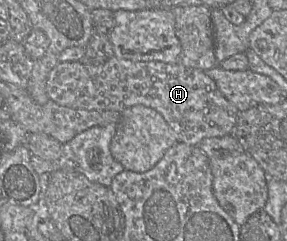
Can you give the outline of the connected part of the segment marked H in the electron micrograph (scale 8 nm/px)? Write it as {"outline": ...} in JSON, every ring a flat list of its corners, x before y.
{"outline":[[113,56,101,65,86,65,81,61,59,62,49,73,46,93,61,106,85,110,111,110,121,113,125,108,144,105,159,112,177,135,178,141,198,145,204,138,231,134,239,110,218,89,204,70,186,67,180,62,132,61]]}

